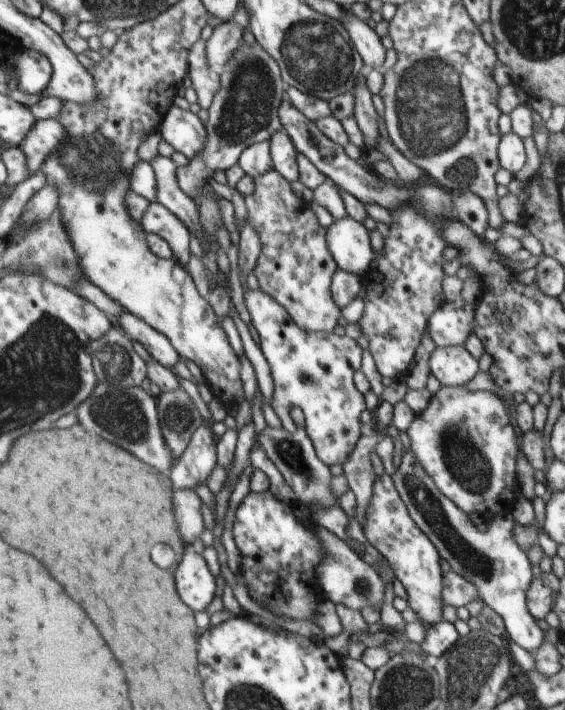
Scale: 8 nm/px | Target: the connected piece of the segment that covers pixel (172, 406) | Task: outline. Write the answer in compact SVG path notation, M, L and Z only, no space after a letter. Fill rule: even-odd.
M182 387L174 392L162 393L157 398L157 410L164 441L176 462L188 448L192 434L204 421Z

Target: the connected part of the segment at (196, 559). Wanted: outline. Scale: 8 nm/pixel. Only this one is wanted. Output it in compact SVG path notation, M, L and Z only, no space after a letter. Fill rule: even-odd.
M190 547L176 570L176 588L192 610L206 610L216 594L216 579L206 560Z

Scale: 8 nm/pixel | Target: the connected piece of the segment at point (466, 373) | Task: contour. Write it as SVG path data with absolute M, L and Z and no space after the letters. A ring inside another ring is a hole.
M465 346L437 347L430 356L431 374L441 385L463 386L479 374L479 362Z

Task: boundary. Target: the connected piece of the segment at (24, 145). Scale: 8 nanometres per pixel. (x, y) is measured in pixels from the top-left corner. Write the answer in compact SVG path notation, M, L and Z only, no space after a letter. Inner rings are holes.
M40 119L19 145L26 156L30 175L41 170L50 154L64 142L64 126L57 120Z

